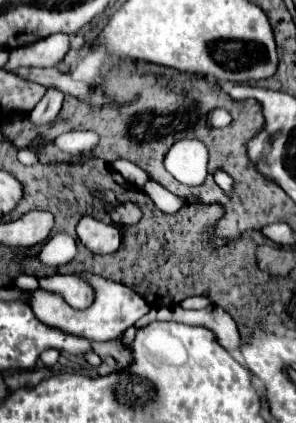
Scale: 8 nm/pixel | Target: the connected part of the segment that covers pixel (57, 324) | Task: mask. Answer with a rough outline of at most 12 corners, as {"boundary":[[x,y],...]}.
{"boundary":[[98,279],[96,301],[72,309],[30,291],[48,327],[88,341],[118,339],[150,311],[132,289]]}

